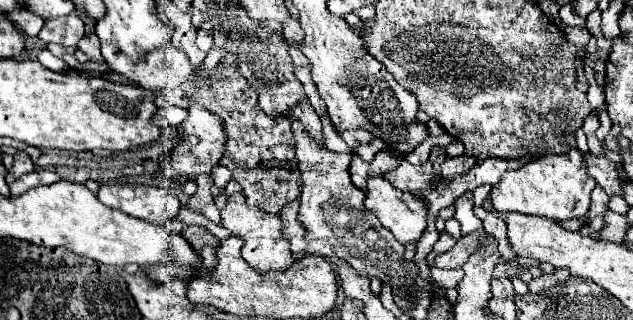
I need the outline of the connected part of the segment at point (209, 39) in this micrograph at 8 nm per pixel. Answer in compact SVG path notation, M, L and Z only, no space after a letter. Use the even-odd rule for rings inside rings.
M208 21L204 22L201 30L197 32L197 46L199 46L203 52L209 52L209 50L211 50L211 46L213 46L213 33L214 28Z

